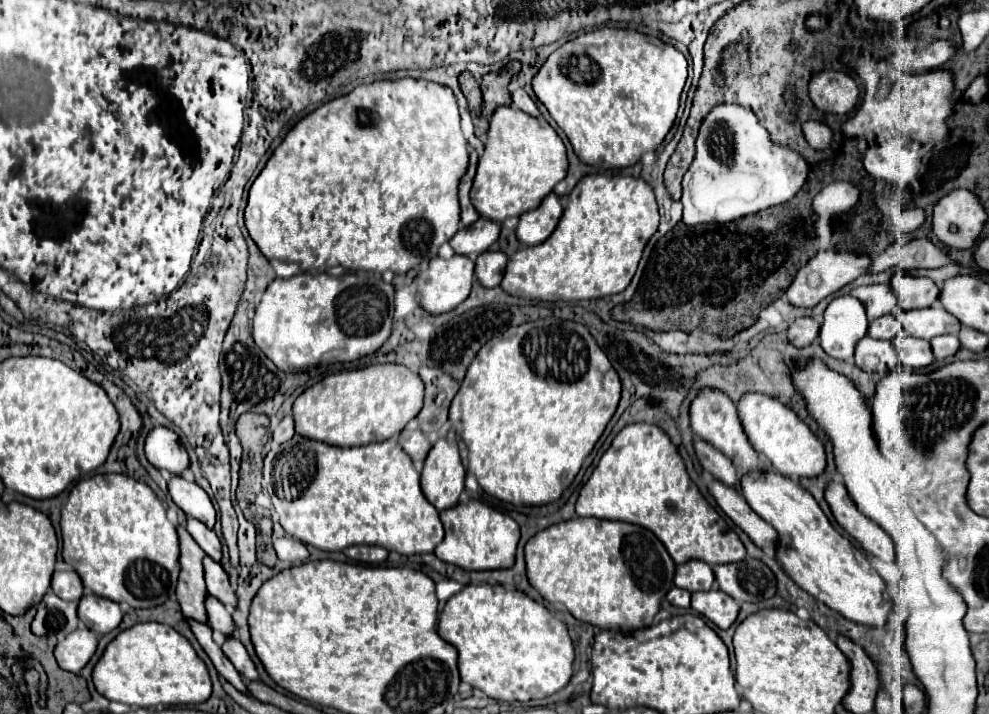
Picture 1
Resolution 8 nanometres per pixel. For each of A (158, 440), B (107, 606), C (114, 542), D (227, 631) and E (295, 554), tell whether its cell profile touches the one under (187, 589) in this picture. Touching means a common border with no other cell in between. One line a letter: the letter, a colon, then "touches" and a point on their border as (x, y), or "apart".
A: apart
B: apart
C: touches (179, 561)
D: touches (206, 609)
E: apart

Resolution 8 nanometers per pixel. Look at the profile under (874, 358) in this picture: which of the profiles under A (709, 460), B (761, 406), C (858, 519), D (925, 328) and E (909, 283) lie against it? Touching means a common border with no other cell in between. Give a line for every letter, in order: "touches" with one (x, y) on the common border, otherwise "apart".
A: apart
B: apart
C: apart
D: apart
E: apart

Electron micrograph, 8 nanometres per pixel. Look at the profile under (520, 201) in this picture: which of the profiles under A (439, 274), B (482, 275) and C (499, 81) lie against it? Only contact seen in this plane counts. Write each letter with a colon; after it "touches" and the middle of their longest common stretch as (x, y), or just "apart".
A: apart
B: apart
C: touches (497, 107)

